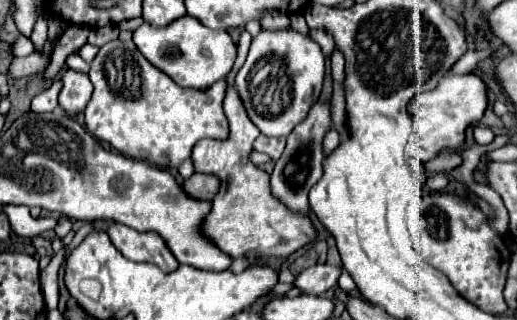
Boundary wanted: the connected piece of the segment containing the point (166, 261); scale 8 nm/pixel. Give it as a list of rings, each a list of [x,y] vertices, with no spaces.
[[[113,223],[109,225],[107,235],[111,243],[133,261],[153,263],[165,273],[171,273],[175,271],[175,267],[179,267],[177,259],[171,255],[167,245],[163,243],[163,237],[159,237],[153,231],[135,231],[127,225]]]

